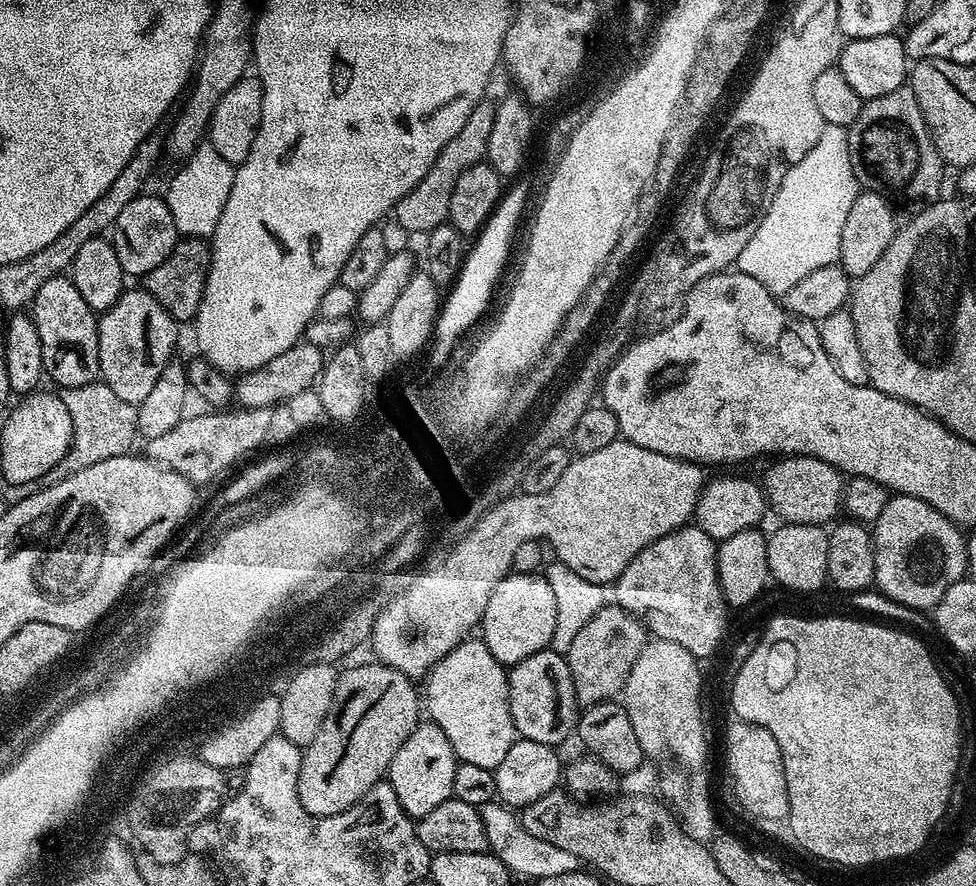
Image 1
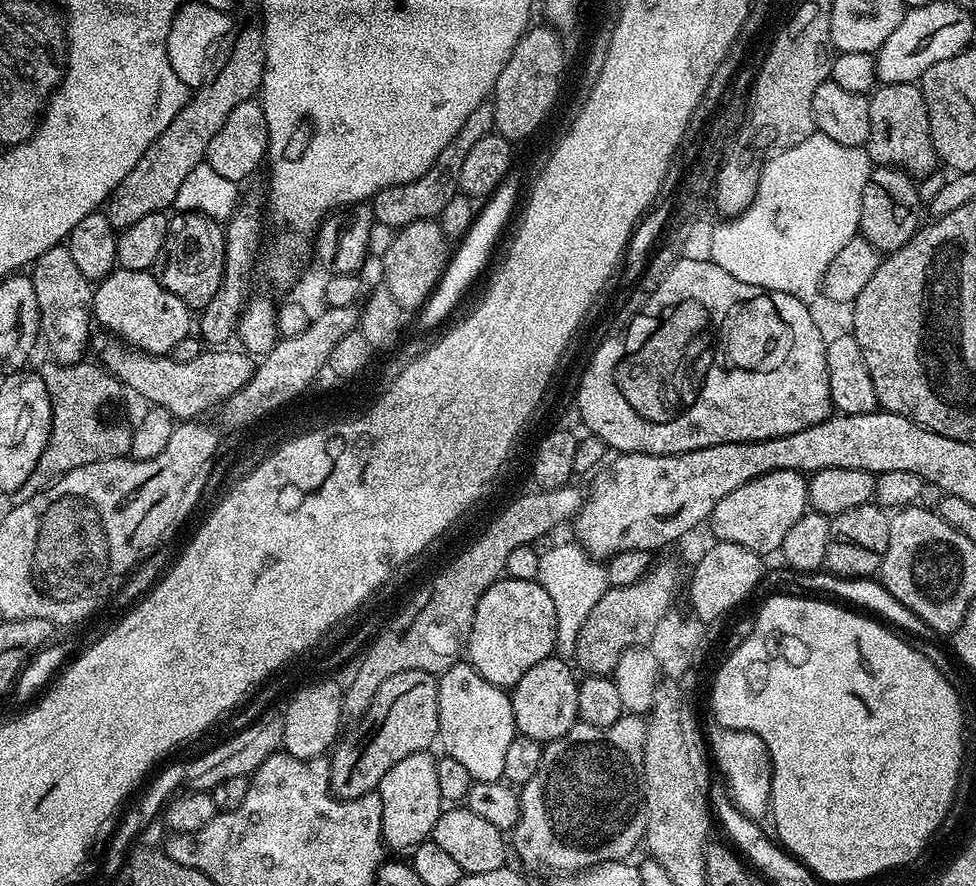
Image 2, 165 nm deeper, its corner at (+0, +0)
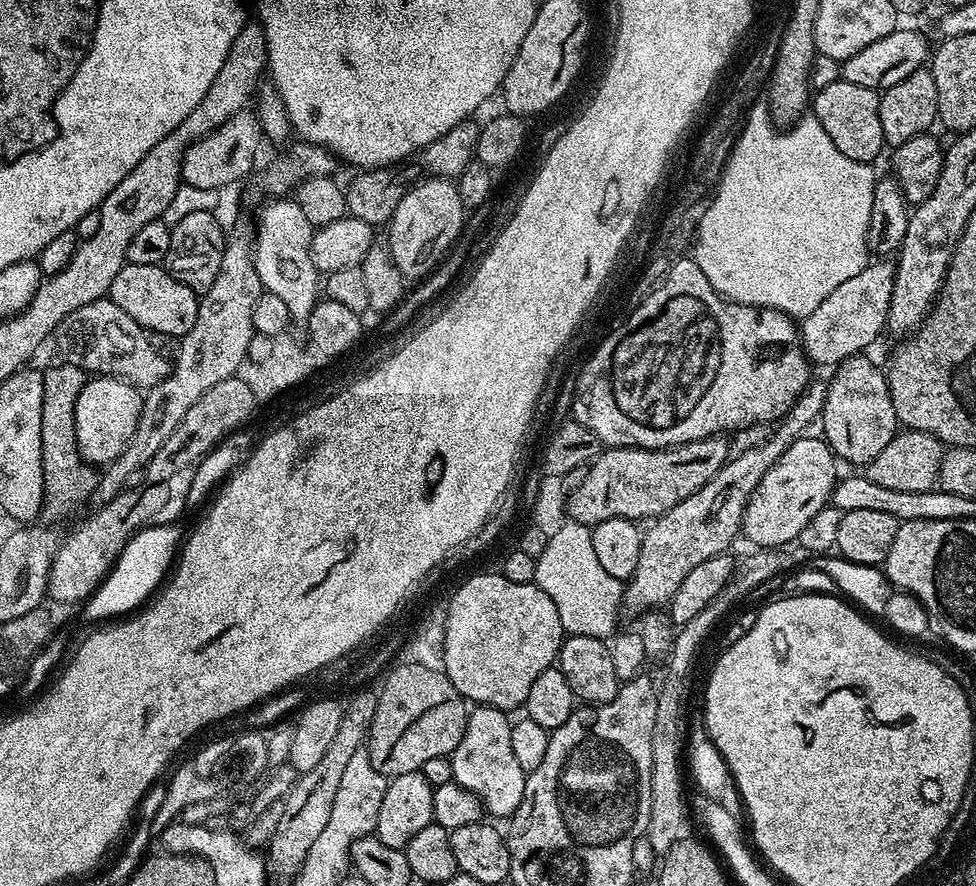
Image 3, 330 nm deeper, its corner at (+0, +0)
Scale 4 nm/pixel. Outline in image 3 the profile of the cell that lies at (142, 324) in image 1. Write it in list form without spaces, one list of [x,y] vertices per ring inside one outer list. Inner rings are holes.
[[[125,263],[122,270],[110,282],[110,290],[107,299],[114,302],[114,306],[122,306],[134,322],[138,322],[141,328],[149,333],[170,334],[185,336],[194,326],[194,318],[198,318],[198,306],[200,301],[198,293],[190,290],[178,278],[169,274],[168,269],[155,264],[154,266],[138,266],[137,264]]]

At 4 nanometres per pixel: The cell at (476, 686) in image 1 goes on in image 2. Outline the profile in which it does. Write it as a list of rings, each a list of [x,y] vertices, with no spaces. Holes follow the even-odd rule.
[[[467,662],[452,664],[445,672],[439,673],[436,685],[438,686],[438,744],[444,747],[443,751],[450,758],[458,758],[466,770],[470,770],[473,781],[494,782],[501,779],[506,764],[506,750],[510,742],[518,733],[514,722],[512,697],[505,689],[496,684],[486,682],[478,670],[474,670]]]

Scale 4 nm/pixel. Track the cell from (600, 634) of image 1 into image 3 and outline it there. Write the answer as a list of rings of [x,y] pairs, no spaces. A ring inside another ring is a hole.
[[[809,383],[808,387],[794,402],[788,415],[775,425],[769,440],[756,444],[745,450],[741,456],[733,455],[727,464],[723,464],[718,474],[706,486],[702,486],[690,498],[678,502],[668,512],[655,517],[643,529],[638,550],[638,566],[634,574],[623,585],[622,604],[635,614],[643,614],[649,610],[659,609],[674,598],[678,586],[694,566],[706,562],[706,558],[725,555],[728,547],[741,535],[744,523],[744,511],[750,502],[750,494],[762,482],[762,474],[778,462],[780,455],[789,446],[809,431],[813,423],[819,421],[820,412],[824,409],[823,383]]]

